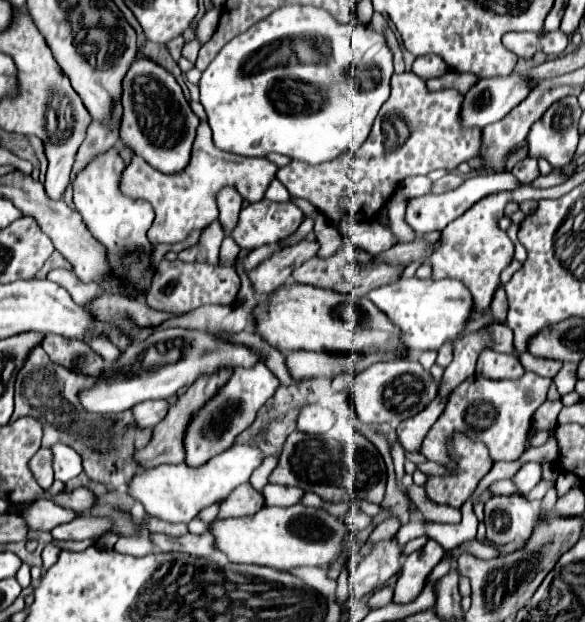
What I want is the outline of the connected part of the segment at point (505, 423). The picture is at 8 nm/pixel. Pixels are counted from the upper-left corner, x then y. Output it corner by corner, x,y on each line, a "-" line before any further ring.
526,372
518,382
470,376
458,388
452,390
444,412
426,434
420,454
424,454
432,462
446,466
454,462
454,456
448,452
452,436
466,434
468,438
486,444
486,448
490,450
490,458
494,462
520,458
524,452
526,432
530,430
530,420
536,408
546,402
546,394
552,382
552,379
538,376
534,372

